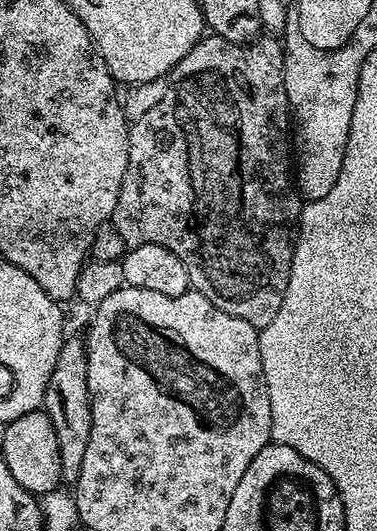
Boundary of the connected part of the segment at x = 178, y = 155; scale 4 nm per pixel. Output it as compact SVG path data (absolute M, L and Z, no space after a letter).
M211 33L199 40L181 57L181 61L169 73L170 83L165 97L145 117L130 124L129 165L125 169L125 177L121 181L121 193L117 193L117 205L113 209L110 222L121 233L128 249L156 243L181 257L187 270L188 284L200 291L210 303L217 305L225 313L233 317L241 317L241 321L249 321L256 329L262 329L277 317L277 309L281 309L281 301L285 301L285 289L289 285L289 273L295 256L295 240L299 226L301 196L293 182L293 147L289 142L289 132L293 127L291 106L287 103L285 81L283 80L283 53L285 47L273 36L260 34L250 43L234 43L225 41L220 35Z

